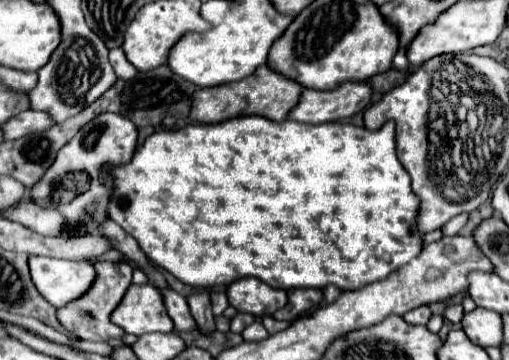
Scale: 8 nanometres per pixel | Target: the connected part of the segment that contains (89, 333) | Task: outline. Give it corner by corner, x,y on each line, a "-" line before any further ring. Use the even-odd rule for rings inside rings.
98,261
98,263
94,263
94,269
98,275
96,275
96,281
90,287
90,291
86,295
82,295
80,299
68,303
66,307
58,309
58,319
72,335
76,335
80,339
90,339
90,341
106,341
110,337
120,339
120,335
124,335
124,331
110,321
110,313
116,309
116,305
124,297
128,285
132,283
132,267
126,263

